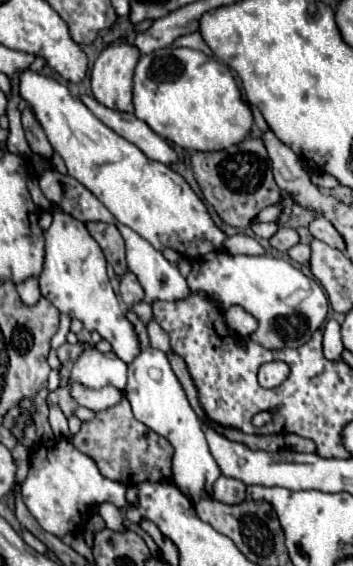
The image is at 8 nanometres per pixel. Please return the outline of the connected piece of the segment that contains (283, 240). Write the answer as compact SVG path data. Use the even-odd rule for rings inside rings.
M280 226L280 230L274 234L274 238L270 238L270 246L280 252L288 252L298 242L300 242L298 232L292 228L286 228L286 226Z

